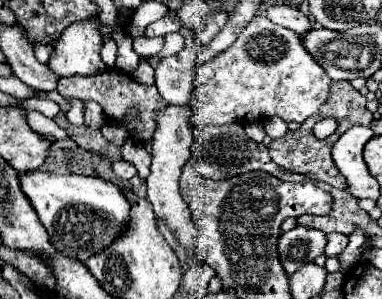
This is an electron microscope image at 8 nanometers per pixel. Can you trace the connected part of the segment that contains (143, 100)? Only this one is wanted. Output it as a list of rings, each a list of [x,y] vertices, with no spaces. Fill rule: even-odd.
[[[105,70],[105,72],[99,72],[95,76],[87,76],[87,78],[81,78],[81,76],[71,76],[71,78],[61,78],[59,84],[57,84],[57,92],[65,98],[65,100],[93,100],[97,102],[105,116],[109,120],[117,120],[121,124],[127,124],[127,130],[129,130],[129,136],[141,144],[147,144],[151,140],[151,134],[153,134],[153,112],[157,112],[159,108],[167,106],[165,100],[161,100],[159,92],[155,86],[147,86],[147,84],[139,84],[133,80],[131,74],[123,74],[119,70]],[[129,110],[137,110],[137,118],[131,120],[127,118]]]

